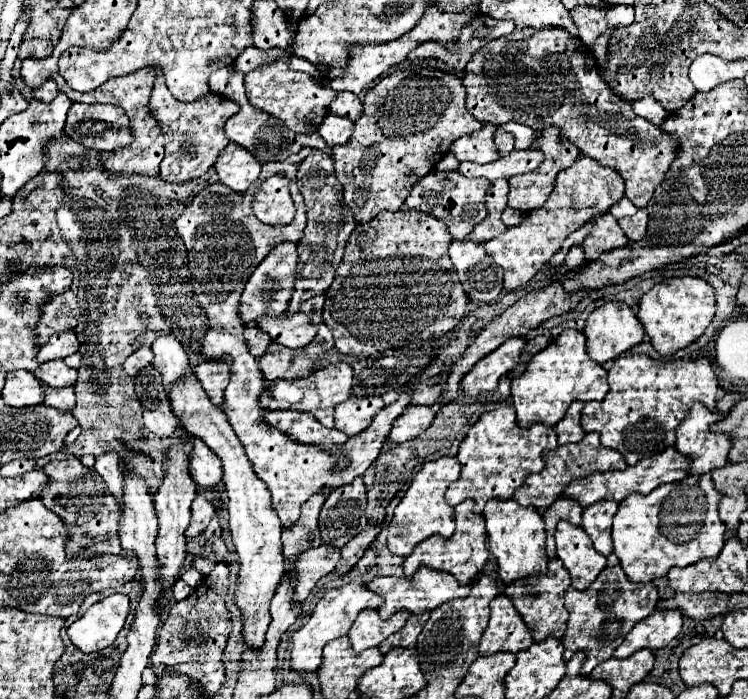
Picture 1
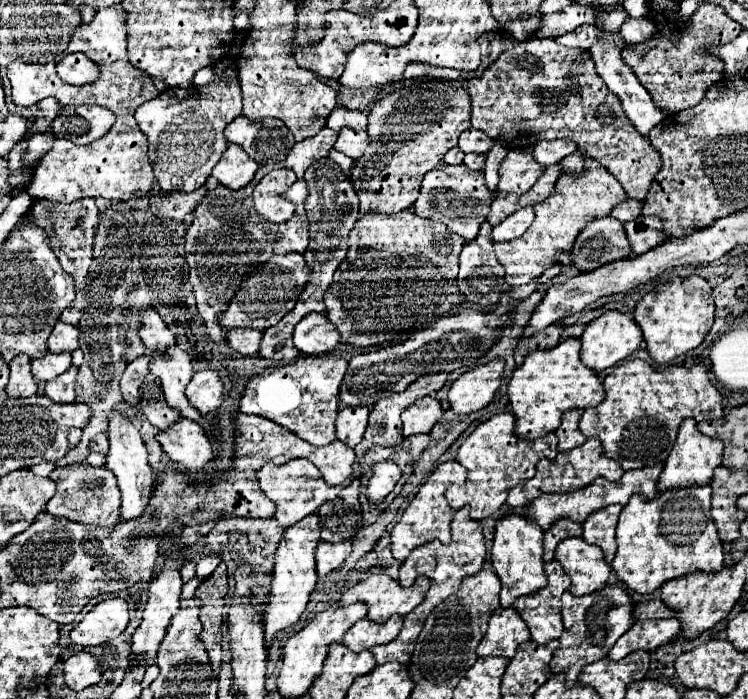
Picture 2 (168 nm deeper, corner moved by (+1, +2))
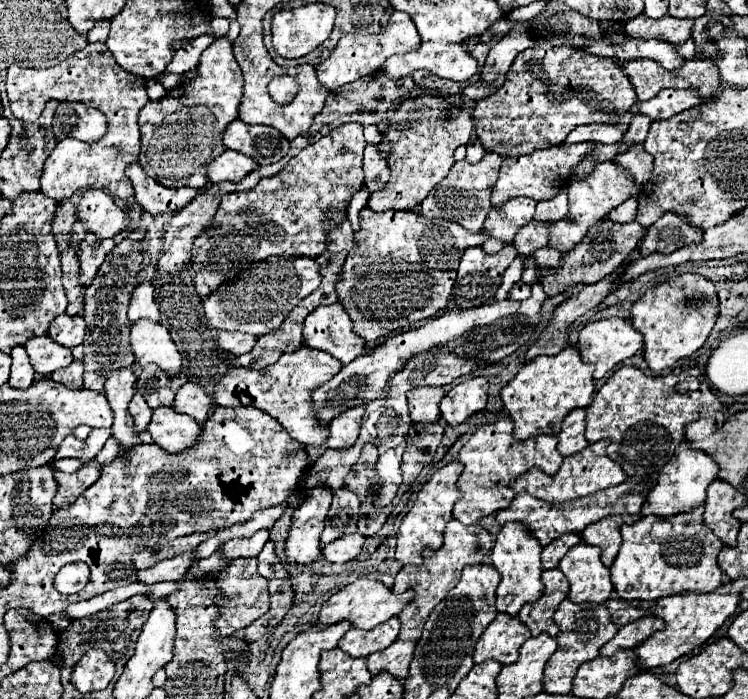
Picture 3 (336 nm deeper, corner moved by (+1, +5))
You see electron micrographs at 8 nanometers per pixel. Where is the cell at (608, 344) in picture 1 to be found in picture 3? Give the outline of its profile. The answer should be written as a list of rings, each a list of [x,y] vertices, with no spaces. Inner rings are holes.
[[[618,317],[594,321],[582,327],[578,351],[584,363],[594,363],[594,379],[602,379],[618,363],[642,351],[642,333]]]

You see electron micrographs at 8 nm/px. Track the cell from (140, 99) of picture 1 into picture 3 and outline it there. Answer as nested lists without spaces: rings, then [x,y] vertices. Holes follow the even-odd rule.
[[[92,43],[82,51],[70,55],[64,63],[52,69],[22,69],[18,65],[8,67],[6,93],[10,99],[12,115],[20,121],[34,121],[40,117],[44,105],[52,99],[56,101],[80,101],[90,107],[98,107],[106,115],[106,135],[88,145],[70,145],[70,149],[60,151],[60,155],[50,155],[42,173],[40,191],[54,201],[68,199],[78,189],[98,187],[110,191],[114,197],[128,199],[134,195],[132,183],[124,177],[124,169],[130,163],[138,161],[140,151],[140,131],[138,131],[138,113],[148,103],[144,79],[132,75],[116,65],[112,53],[104,43]]]

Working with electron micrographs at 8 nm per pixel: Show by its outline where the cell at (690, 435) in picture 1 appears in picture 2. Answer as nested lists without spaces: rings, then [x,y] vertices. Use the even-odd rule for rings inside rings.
[[[692,418],[684,420],[676,438],[676,444],[666,460],[664,472],[658,480],[658,488],[660,492],[668,490],[668,488],[676,488],[676,486],[692,486],[692,484],[708,484],[712,480],[712,472],[716,466],[722,464],[722,450],[724,450],[724,442],[708,438],[704,434],[700,434],[696,430],[696,422]]]

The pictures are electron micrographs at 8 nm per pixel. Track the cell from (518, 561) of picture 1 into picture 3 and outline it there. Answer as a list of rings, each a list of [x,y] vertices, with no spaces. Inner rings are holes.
[[[506,523],[500,529],[498,539],[494,543],[494,549],[490,553],[492,565],[502,575],[502,581],[500,581],[500,585],[496,589],[496,609],[500,613],[518,615],[518,611],[520,611],[520,607],[524,603],[534,603],[536,599],[540,599],[540,595],[544,591],[544,585],[540,581],[540,577],[542,577],[540,553],[542,553],[540,543],[534,537],[530,537],[530,533],[526,531],[524,525],[520,525],[520,523]]]

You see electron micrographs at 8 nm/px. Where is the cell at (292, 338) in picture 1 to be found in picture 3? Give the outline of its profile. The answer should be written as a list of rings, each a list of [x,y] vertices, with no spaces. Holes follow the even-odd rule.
[[[342,303],[314,309],[304,321],[304,341],[312,349],[330,353],[342,365],[366,355],[366,339],[354,333]]]

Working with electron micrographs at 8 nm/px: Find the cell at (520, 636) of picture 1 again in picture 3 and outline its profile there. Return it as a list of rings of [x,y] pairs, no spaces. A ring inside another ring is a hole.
[[[498,613],[476,643],[474,663],[494,659],[502,665],[510,665],[518,659],[518,651],[528,637],[530,631],[518,617]]]

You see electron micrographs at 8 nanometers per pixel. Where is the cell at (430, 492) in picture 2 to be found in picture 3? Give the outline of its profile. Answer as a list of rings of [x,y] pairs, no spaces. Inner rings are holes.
[[[452,461],[444,467],[440,467],[432,479],[420,489],[416,503],[412,505],[410,513],[402,519],[400,533],[398,533],[398,547],[396,547],[396,561],[400,565],[420,565],[422,563],[422,551],[424,549],[438,549],[442,545],[442,533],[446,523],[452,519],[452,507],[460,499],[458,491],[458,477],[462,475],[464,465],[460,461]]]

